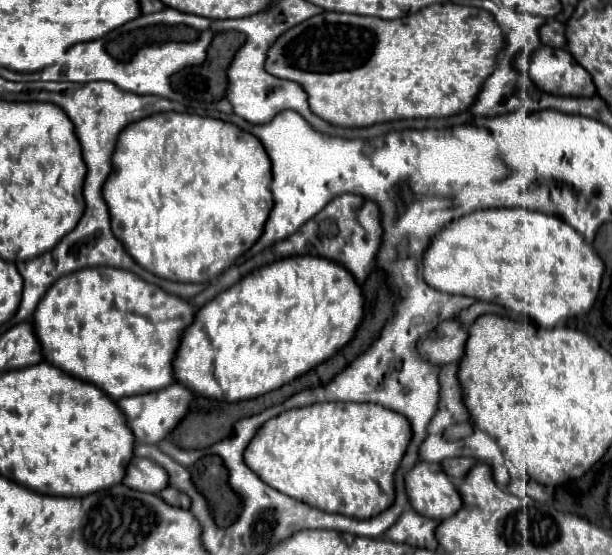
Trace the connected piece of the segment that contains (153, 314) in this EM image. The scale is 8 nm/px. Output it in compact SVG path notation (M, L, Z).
M85 268L65 278L59 278L41 298L33 312L33 330L41 344L43 360L63 370L65 374L89 382L103 390L111 400L123 396L145 394L173 384L171 360L179 344L183 328L193 320L193 306L185 300L163 292L129 270L121 268Z

